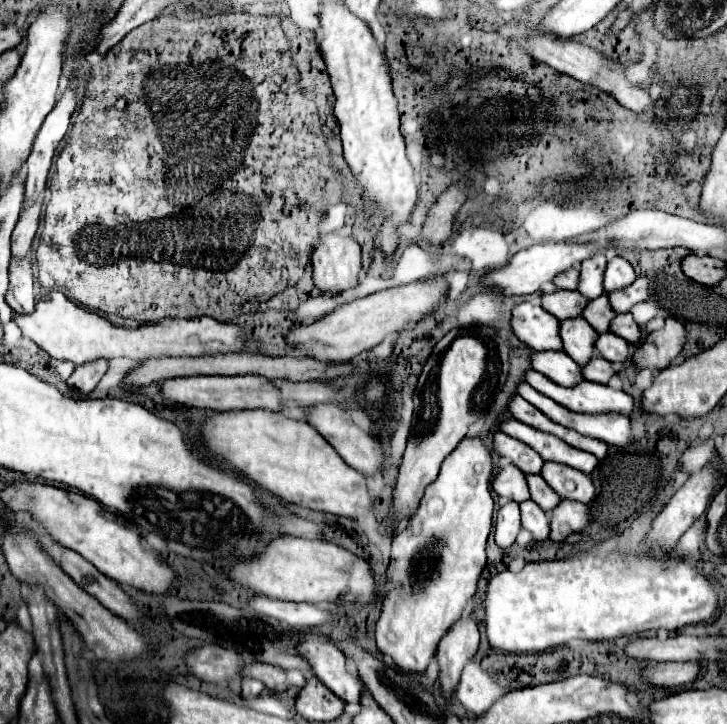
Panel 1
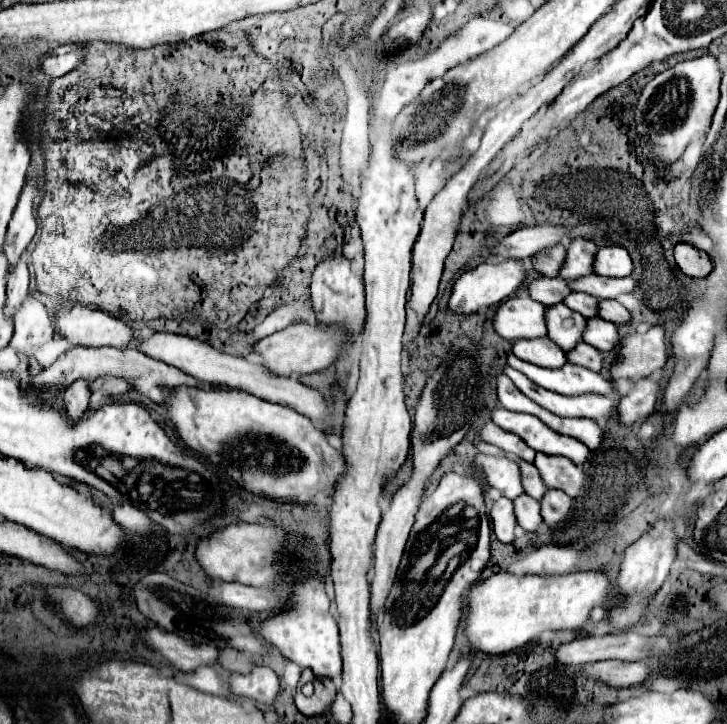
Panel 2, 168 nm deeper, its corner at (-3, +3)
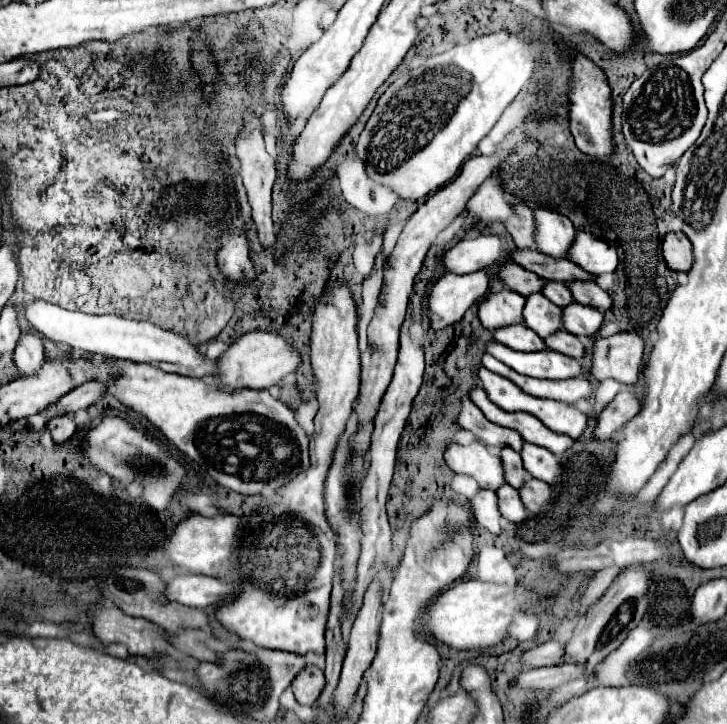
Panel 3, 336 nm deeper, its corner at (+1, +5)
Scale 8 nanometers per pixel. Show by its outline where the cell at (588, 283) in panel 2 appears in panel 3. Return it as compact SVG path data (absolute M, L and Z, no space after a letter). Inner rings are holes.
M512 249L510 259L548 281L566 283L566 281L574 281L574 279L596 279L594 275L586 273L572 261L568 261L564 257L550 257L536 249Z

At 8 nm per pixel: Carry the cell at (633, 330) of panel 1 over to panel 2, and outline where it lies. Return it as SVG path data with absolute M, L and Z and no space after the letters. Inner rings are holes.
M600 301L600 317L614 323L614 325L628 325L630 313L618 301Z

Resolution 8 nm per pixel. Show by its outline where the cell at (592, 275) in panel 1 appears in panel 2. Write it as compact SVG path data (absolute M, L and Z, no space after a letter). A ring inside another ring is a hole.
M574 239L568 249L568 259L564 261L564 271L560 277L566 281L576 281L580 277L594 273L594 259L598 253L598 245L594 241Z

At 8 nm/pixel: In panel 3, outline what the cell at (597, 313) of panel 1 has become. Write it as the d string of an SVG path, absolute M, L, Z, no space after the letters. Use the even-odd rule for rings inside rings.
M544 281L542 293L544 293L550 301L554 301L558 307L572 303L572 293L570 293L570 289L568 289L564 283L560 283L560 281Z

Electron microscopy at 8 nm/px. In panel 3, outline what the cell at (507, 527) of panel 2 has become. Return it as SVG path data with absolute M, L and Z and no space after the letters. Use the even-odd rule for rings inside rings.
M480 489L472 499L470 499L470 511L478 525L488 529L490 533L498 535L502 533L500 529L500 511L496 509L496 493L490 489Z

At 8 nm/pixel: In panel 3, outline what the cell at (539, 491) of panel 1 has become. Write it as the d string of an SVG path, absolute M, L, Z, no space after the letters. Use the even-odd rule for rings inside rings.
M504 447L500 453L500 459L502 459L506 483L510 483L514 489L518 489L528 479L528 471L524 469L520 455L516 451L512 451L510 447Z

